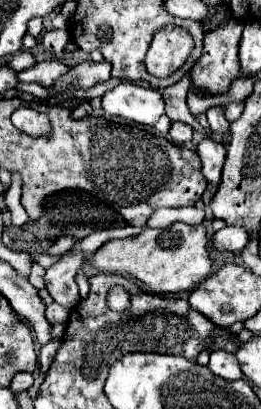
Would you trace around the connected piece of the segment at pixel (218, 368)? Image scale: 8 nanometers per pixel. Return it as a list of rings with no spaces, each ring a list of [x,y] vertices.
[[[213,350],[211,352],[209,368],[211,368],[213,374],[217,374],[217,376],[221,376],[225,380],[239,380],[239,378],[243,378],[237,358],[231,352],[225,352],[225,350]]]

